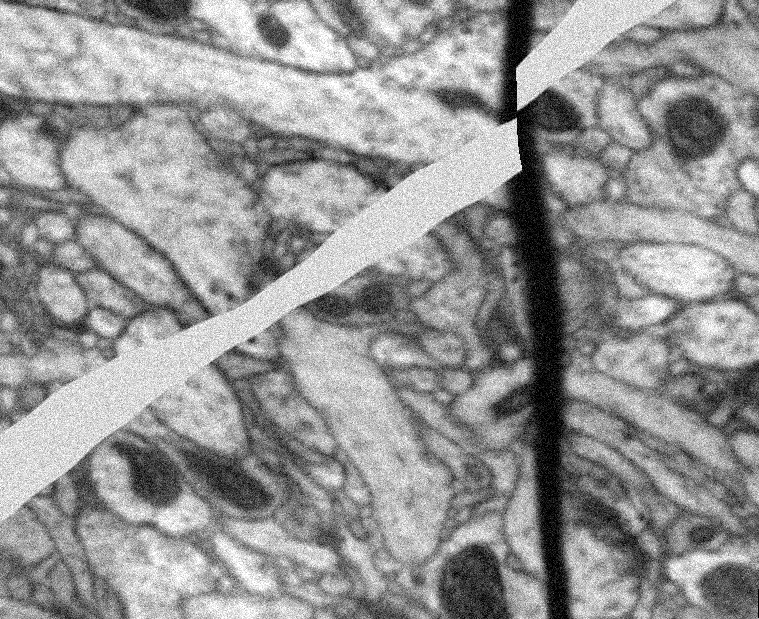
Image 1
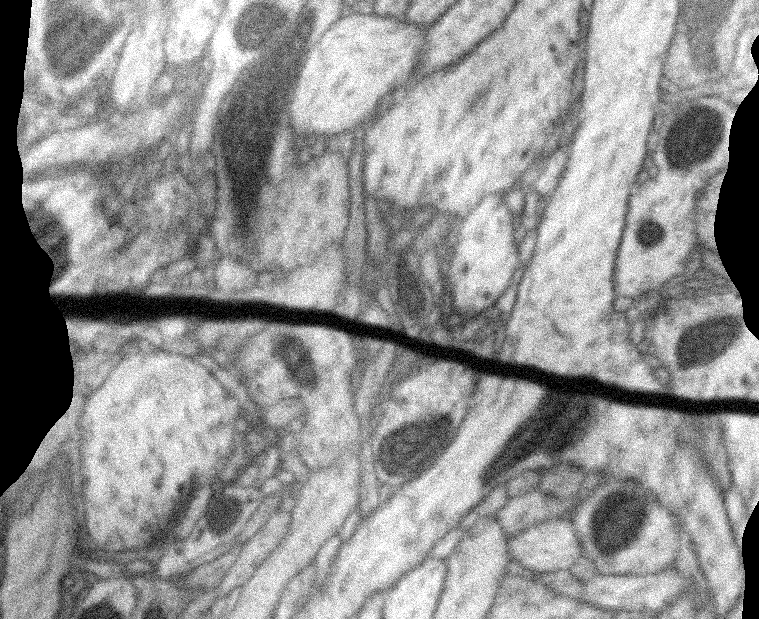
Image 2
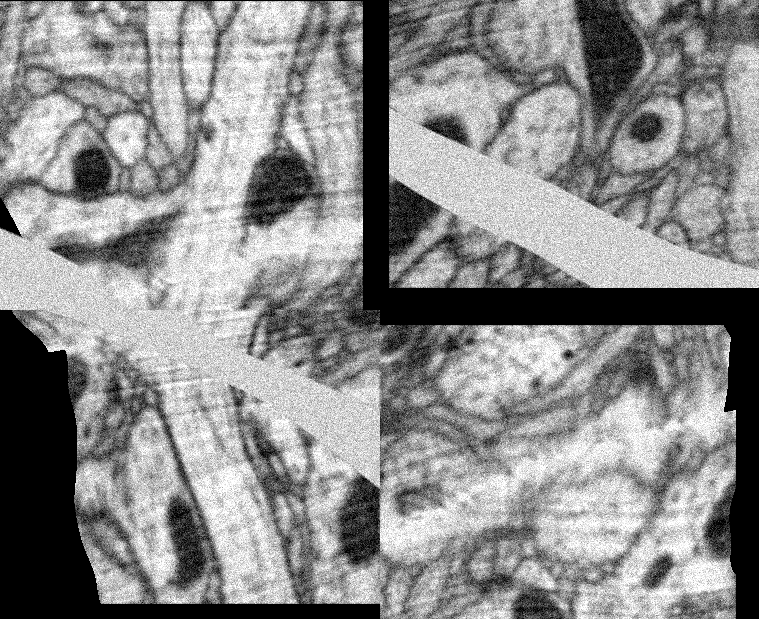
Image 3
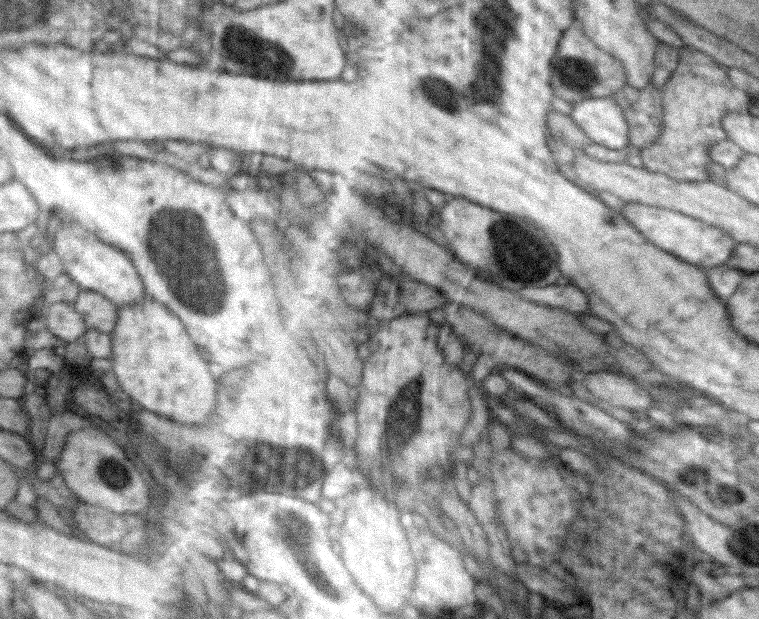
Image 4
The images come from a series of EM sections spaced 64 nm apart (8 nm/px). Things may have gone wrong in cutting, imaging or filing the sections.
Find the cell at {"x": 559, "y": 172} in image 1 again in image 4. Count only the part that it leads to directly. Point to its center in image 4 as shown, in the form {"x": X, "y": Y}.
{"x": 602, "y": 122}

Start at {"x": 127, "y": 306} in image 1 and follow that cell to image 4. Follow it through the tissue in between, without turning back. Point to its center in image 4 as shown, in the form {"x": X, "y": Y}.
{"x": 101, "y": 315}

